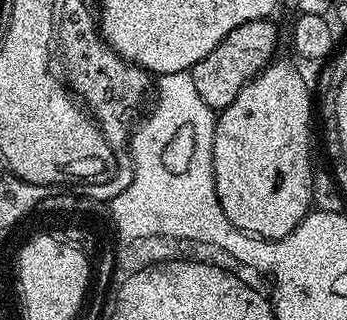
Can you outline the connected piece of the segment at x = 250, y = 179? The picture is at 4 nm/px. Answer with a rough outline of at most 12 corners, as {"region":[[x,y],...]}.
{"region":[[288,62],[219,111],[222,212],[285,238],[312,202],[312,94]]}

